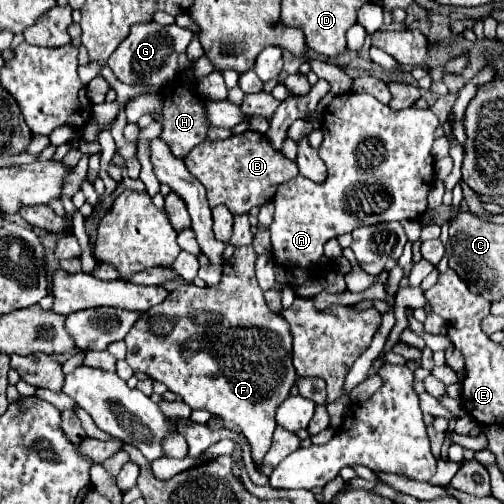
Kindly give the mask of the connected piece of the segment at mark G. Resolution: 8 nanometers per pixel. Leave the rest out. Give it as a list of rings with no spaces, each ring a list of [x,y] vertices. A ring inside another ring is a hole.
[[[155,22],[137,24],[137,28],[133,28],[133,32],[127,36],[127,40],[123,40],[119,48],[113,52],[113,56],[107,60],[107,66],[123,84],[153,84],[161,88],[169,80],[177,78],[179,74],[177,56],[187,50],[191,40],[193,32],[179,28],[177,24],[173,26],[161,26]]]

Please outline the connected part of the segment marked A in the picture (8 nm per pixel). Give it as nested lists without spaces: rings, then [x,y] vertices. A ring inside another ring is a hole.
[[[347,92],[347,94],[341,94],[341,96],[335,96],[333,102],[325,108],[325,114],[323,114],[323,144],[319,146],[319,156],[323,158],[325,166],[327,166],[327,180],[325,184],[313,184],[311,180],[305,180],[303,176],[297,176],[285,184],[281,184],[281,188],[277,188],[277,194],[273,198],[275,202],[275,214],[273,214],[273,222],[269,226],[271,230],[271,250],[273,250],[273,262],[277,266],[283,266],[283,268],[303,268],[307,272],[315,272],[315,270],[321,270],[321,258],[323,258],[323,244],[327,240],[331,240],[333,236],[341,236],[341,234],[347,234],[347,232],[353,232],[353,228],[359,228],[361,224],[377,224],[377,222],[385,222],[385,220],[417,220],[425,214],[427,210],[427,194],[435,182],[435,170],[433,170],[433,156],[431,156],[431,146],[433,146],[433,132],[435,128],[439,126],[439,120],[437,116],[431,112],[431,110],[419,110],[415,106],[411,108],[405,108],[405,110],[391,110],[389,106],[381,104],[375,96],[371,94],[359,94],[359,92]]]

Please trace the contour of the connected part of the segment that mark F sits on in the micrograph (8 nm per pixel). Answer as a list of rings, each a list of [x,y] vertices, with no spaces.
[[[253,246],[235,248],[231,260],[223,264],[221,294],[217,288],[205,286],[205,294],[193,294],[193,304],[163,302],[157,306],[157,310],[153,310],[153,320],[137,320],[137,324],[133,324],[125,336],[125,344],[127,364],[135,372],[143,372],[151,380],[165,384],[193,410],[207,410],[219,418],[227,418],[239,424],[243,436],[249,440],[253,464],[261,466],[277,426],[273,412],[277,410],[277,404],[281,404],[281,400],[285,400],[289,394],[297,374],[291,364],[293,336],[289,324],[281,314],[275,314],[267,308],[263,292],[255,280],[255,260],[257,254]]]

